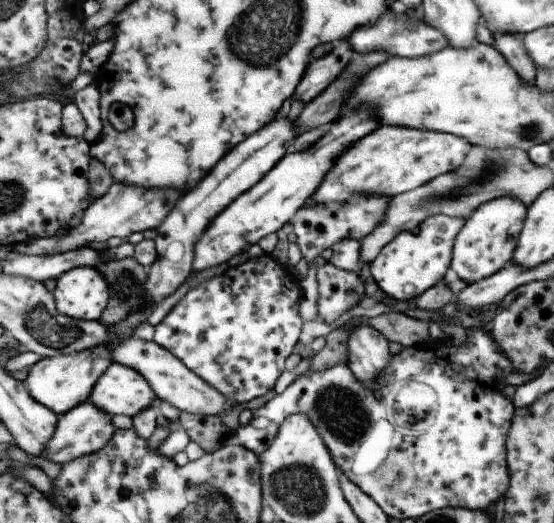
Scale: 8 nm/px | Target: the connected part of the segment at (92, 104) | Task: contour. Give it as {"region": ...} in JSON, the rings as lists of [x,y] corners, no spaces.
{"region":[[[94,81],[88,84],[88,87],[77,91],[71,99],[86,121],[84,139],[90,143],[96,142],[102,133],[103,118],[100,98],[100,91],[98,91]]]}

